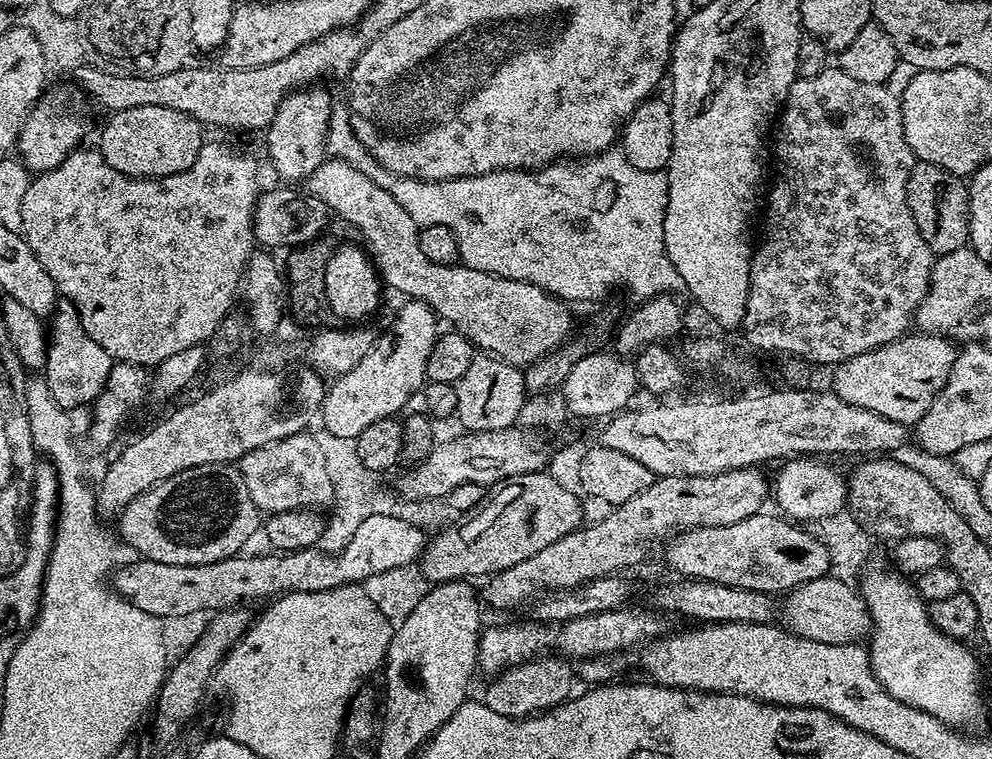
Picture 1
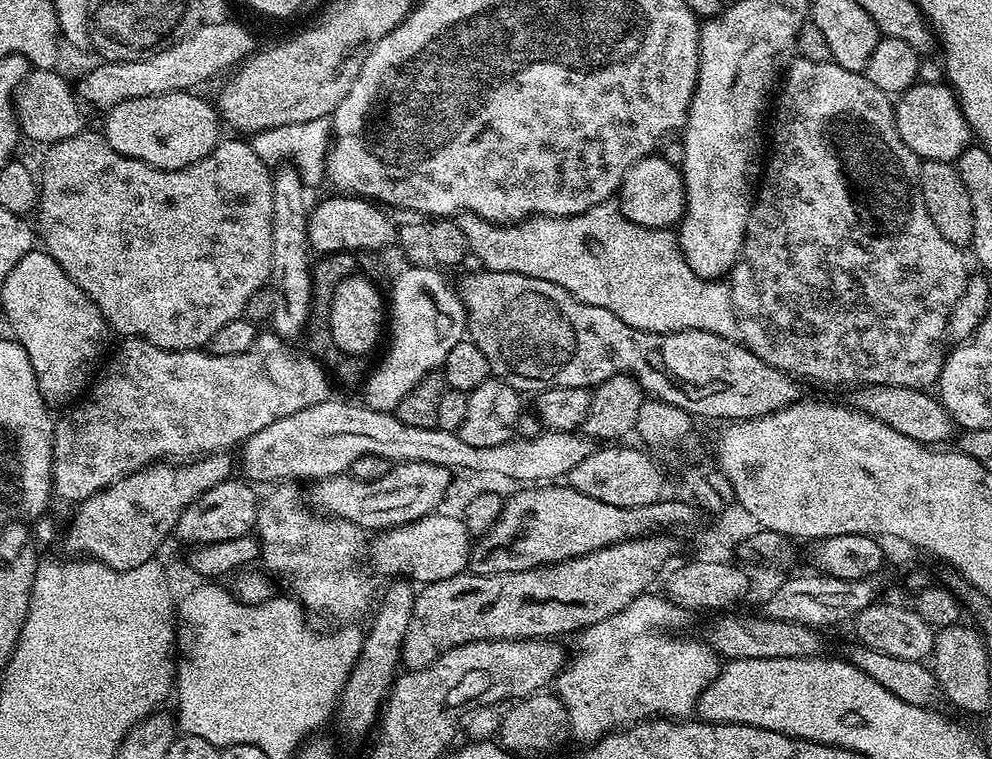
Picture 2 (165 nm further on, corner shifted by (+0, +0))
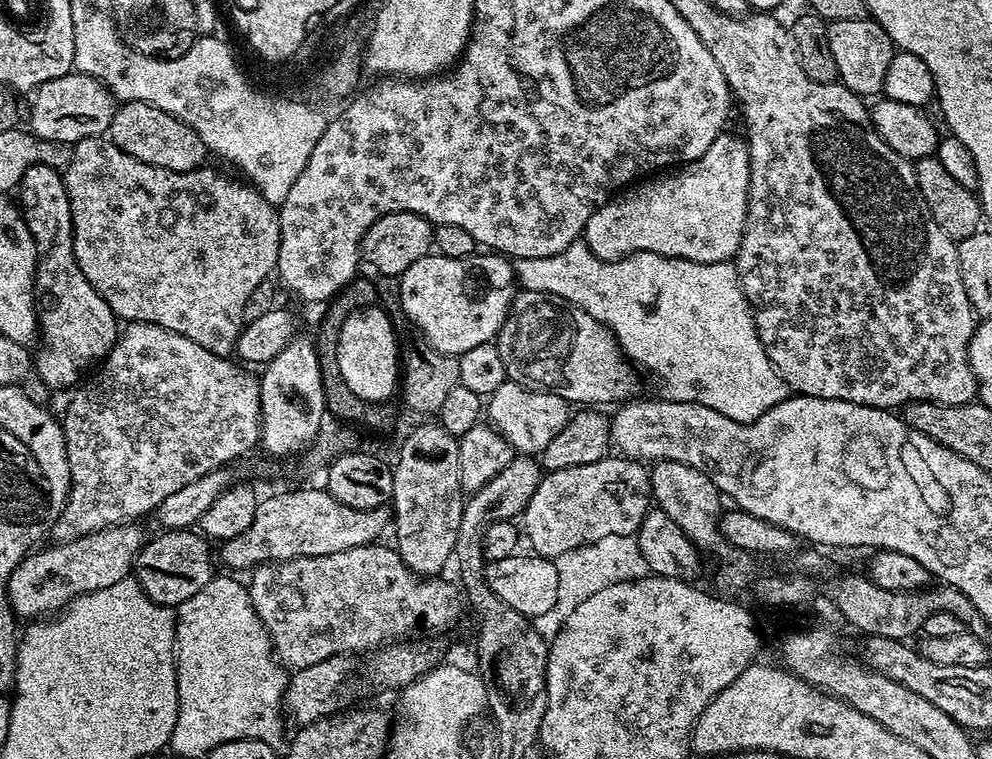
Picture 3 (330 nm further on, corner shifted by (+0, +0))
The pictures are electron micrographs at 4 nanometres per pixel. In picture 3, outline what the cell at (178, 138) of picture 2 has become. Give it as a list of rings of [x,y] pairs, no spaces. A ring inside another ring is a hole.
[[[121,103],[112,119],[110,139],[126,154],[150,166],[158,166],[175,172],[189,172],[205,163],[206,149],[202,138],[198,138],[195,130],[186,126],[186,122],[149,104]]]

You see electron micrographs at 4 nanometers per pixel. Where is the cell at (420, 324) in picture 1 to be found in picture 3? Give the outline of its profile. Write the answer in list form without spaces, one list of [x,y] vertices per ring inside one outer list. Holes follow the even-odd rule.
[[[429,254],[418,258],[418,262],[414,262],[414,266],[406,266],[406,270],[398,277],[400,308],[404,311],[405,318],[416,323],[417,330],[424,335],[423,343],[427,347],[447,356],[459,358],[473,346],[493,343],[497,334],[500,333],[500,327],[508,319],[508,308],[512,305],[512,298],[518,291],[515,271],[503,255],[480,255],[446,258],[439,254]]]

